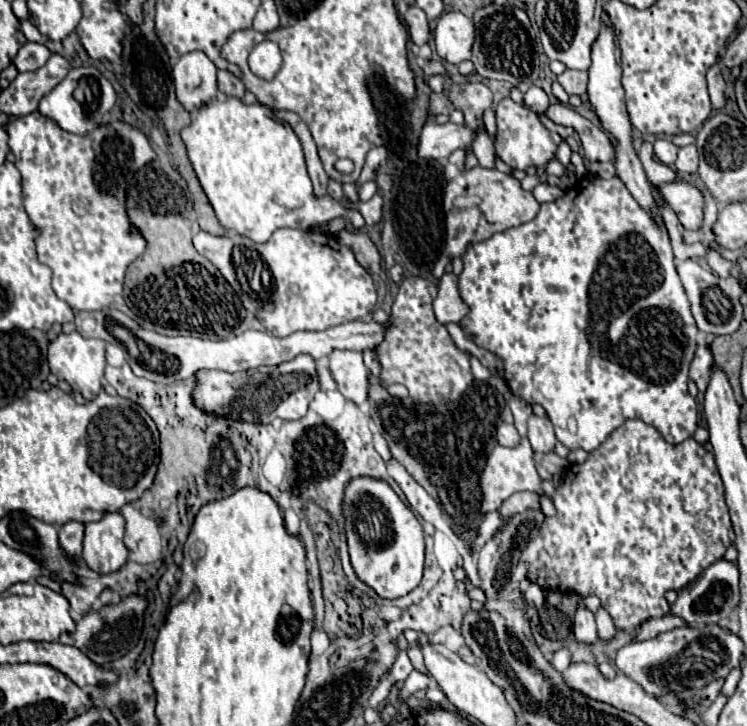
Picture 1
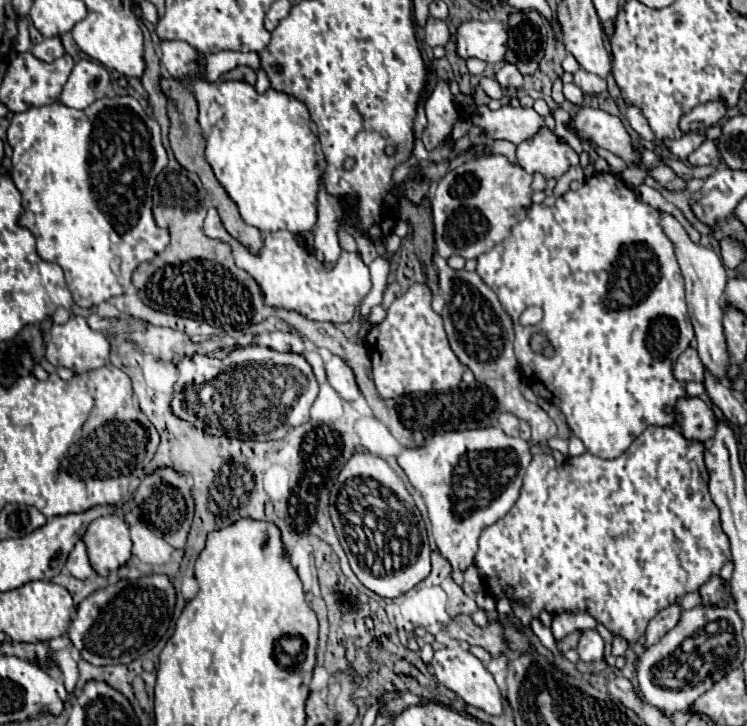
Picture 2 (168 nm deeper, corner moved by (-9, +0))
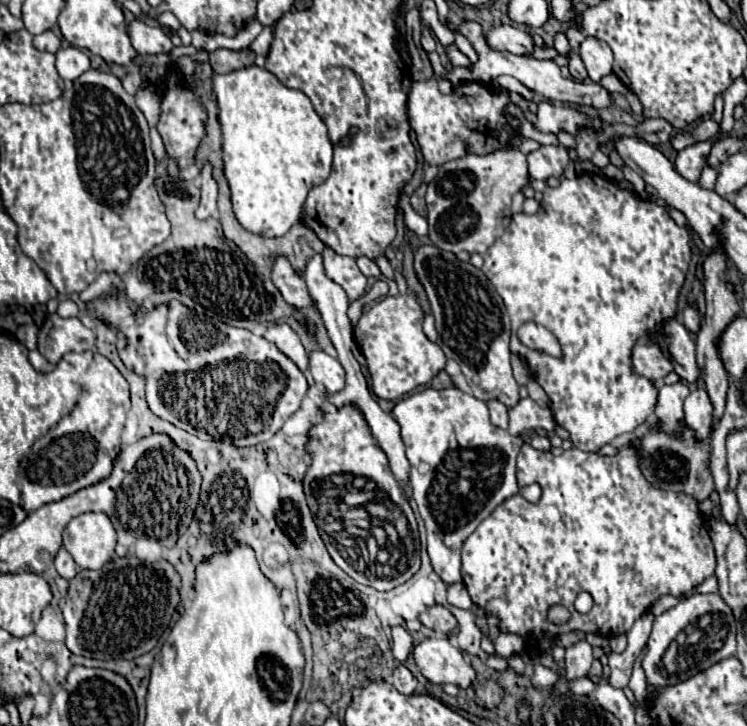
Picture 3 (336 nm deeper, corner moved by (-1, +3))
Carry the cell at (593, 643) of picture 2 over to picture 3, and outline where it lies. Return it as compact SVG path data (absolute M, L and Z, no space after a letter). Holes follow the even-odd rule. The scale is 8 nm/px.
M579 641L571 647L567 647L565 653L565 677L567 679L577 679L585 677L587 671L591 669L593 663L593 649L587 641Z

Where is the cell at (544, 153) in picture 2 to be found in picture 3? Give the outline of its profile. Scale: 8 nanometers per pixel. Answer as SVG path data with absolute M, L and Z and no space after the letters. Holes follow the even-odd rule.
M541 145L541 149L531 151L527 155L531 179L545 181L549 177L561 177L567 163L569 163L569 153L561 145Z

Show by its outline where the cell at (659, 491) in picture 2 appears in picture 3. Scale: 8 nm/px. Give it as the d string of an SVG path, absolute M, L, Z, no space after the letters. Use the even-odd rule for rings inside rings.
M627 443L623 445L617 455L599 455L599 453L585 453L577 447L563 451L559 457L551 455L551 451L537 451L529 445L523 445L517 457L517 481L519 487L527 487L531 483L539 483L543 489L543 495L539 499L539 503L529 503L521 493L509 497L507 501L503 501L493 515L489 515L463 543L461 549L461 573L465 577L465 585L469 589L469 595L473 599L473 603L477 603L479 607L483 607L487 613L497 613L501 619L501 631L505 633L521 633L521 635L529 635L531 639L541 637L543 633L567 633L567 631L583 631L583 633L597 633L603 637L617 637L621 633L627 633L631 629L631 625L635 623L635 619L639 619L645 611L651 609L651 605L663 597L663 595L675 595L675 597L683 597L687 595L693 587L697 587L699 583L703 583L707 577L711 577L715 573L715 551L713 551L713 541L709 537L705 519L699 511L699 503L695 501L695 497L687 497L687 493L679 493L679 491L663 491L663 489L655 489L641 473L639 469L639 451L637 451L637 443ZM577 593L589 593L593 597L593 609L587 615L581 615L575 611L573 603ZM551 605L565 605L571 613L571 619L563 625L551 625L547 621L547 611Z

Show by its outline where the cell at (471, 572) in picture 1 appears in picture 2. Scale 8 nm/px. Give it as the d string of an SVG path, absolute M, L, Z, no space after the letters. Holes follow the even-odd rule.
M538 617L531 621L530 629L547 649L552 651L555 655L562 655L556 648L556 640L553 637L551 628L546 628Z

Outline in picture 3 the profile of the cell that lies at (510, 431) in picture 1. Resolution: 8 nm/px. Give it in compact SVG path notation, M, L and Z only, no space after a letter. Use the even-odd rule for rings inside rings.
M489 401L487 407L489 407L489 413L491 413L491 423L493 423L495 427L507 429L507 421L509 421L509 417L507 417L507 407L505 407L501 401Z

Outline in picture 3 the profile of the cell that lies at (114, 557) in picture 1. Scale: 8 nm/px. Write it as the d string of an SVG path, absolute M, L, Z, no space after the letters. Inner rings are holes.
M83 513L63 533L63 547L81 569L101 569L115 557L117 531L105 513Z

